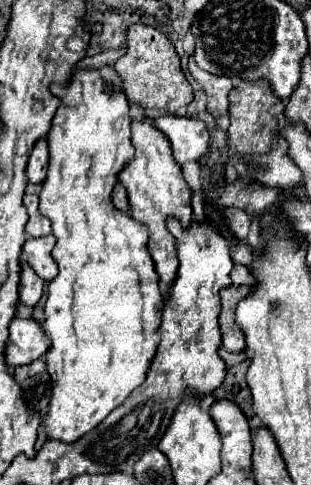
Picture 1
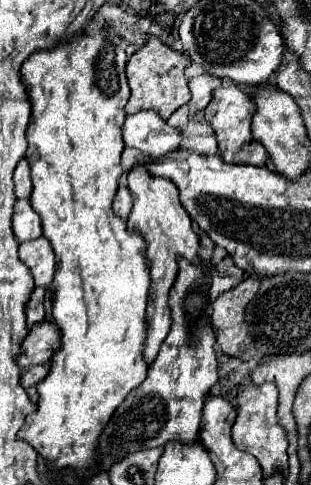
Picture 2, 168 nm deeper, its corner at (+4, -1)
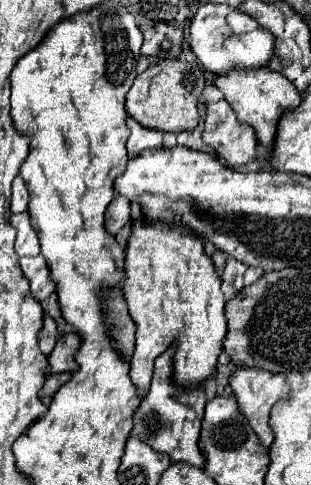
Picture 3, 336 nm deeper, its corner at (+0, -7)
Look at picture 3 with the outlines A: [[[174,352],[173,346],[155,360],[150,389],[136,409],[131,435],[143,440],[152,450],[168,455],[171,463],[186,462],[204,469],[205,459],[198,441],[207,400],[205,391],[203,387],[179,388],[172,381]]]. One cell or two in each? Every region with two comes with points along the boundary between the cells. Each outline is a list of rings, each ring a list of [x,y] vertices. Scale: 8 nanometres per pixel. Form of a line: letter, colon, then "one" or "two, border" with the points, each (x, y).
A: one

